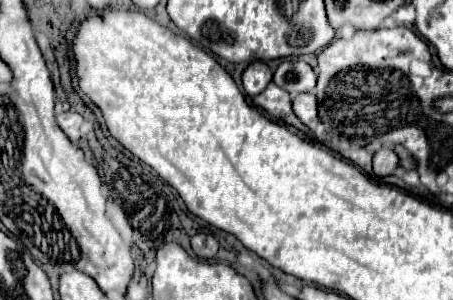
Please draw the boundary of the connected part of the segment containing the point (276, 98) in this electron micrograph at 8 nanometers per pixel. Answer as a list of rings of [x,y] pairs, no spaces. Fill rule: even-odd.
[[[269,83],[263,93],[259,93],[257,97],[253,97],[253,103],[259,109],[263,109],[265,113],[269,113],[271,117],[275,117],[275,119],[279,119],[279,121],[283,121],[287,125],[293,125],[293,127],[297,127],[303,133],[309,133],[307,127],[295,117],[293,109],[291,109],[289,93],[285,93],[281,87]]]

